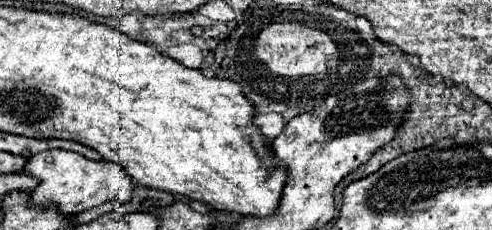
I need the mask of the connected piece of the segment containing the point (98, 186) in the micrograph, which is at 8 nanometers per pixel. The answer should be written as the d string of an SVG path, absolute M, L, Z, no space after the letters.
M49 149L29 157L21 173L39 179L39 185L29 193L27 205L31 207L55 205L59 213L81 213L111 199L127 201L133 189L133 181L131 177L127 177L121 165L111 161L91 161L87 157L81 157L79 153L63 149Z

